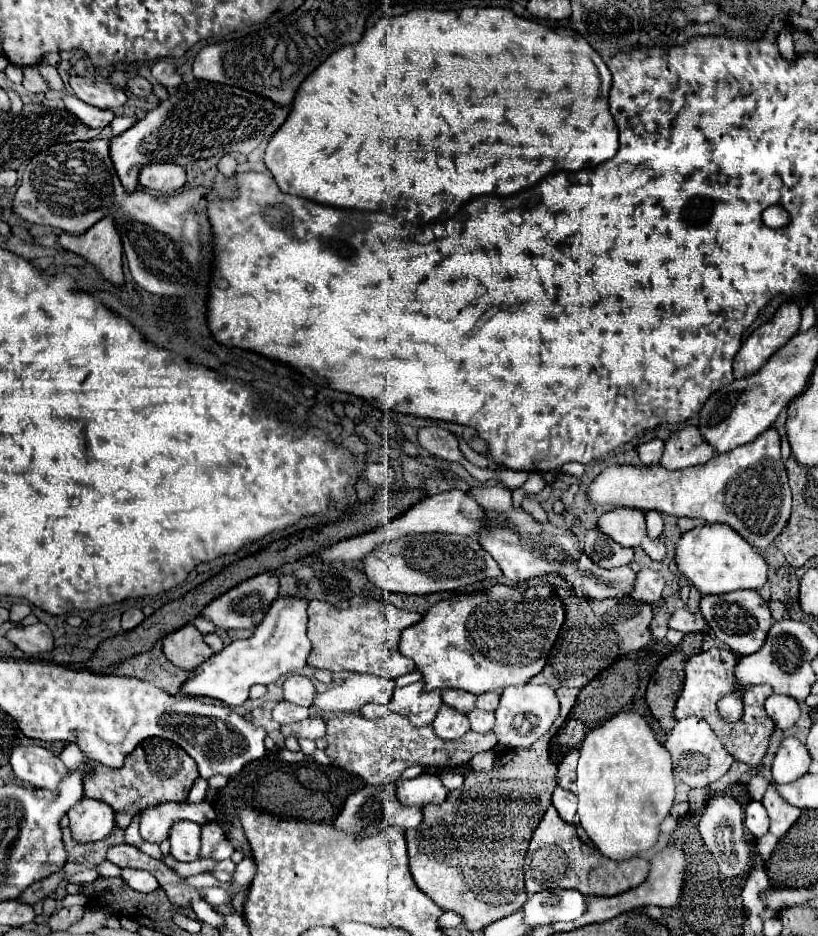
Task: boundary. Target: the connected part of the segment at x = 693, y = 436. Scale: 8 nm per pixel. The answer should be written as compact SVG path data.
M686 427L674 433L664 445L666 453L662 455L660 465L668 471L700 465L716 455L716 449L704 441L698 427Z

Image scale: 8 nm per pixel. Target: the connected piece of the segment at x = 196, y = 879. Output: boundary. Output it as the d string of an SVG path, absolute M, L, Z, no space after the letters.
M202 873L202 875L188 877L188 883L192 883L194 887L218 887L220 885L220 881L212 873Z

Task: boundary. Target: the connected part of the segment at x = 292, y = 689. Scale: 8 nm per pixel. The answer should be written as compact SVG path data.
M290 675L284 681L284 699L296 705L310 705L312 697L316 695L316 689L308 677L302 675Z

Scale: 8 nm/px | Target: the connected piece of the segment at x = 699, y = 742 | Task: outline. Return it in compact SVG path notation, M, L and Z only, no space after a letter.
M688 717L684 721L678 721L676 727L668 733L664 747L672 755L674 775L682 783L686 783L690 789L698 789L698 787L706 787L706 785L714 783L730 769L730 765L734 761L726 753L726 749L720 745L720 741L714 735L714 731L710 729L710 725L706 721L700 721L698 717Z

